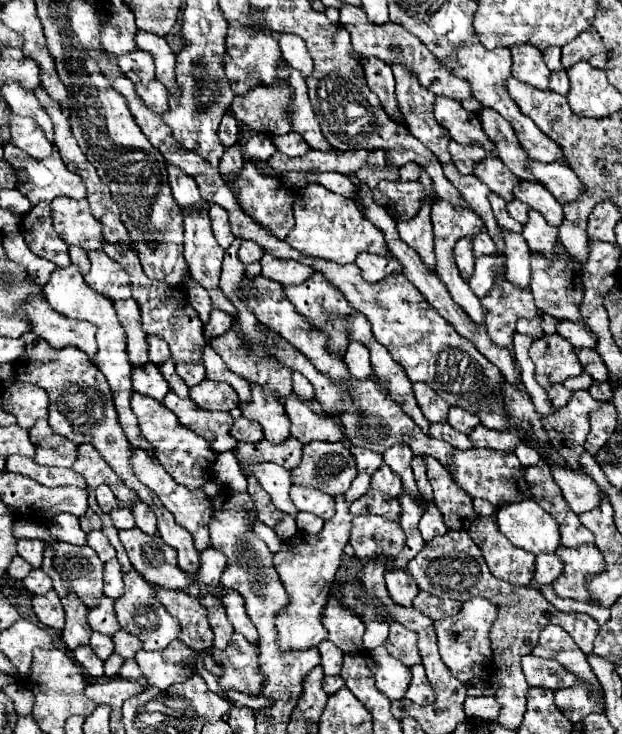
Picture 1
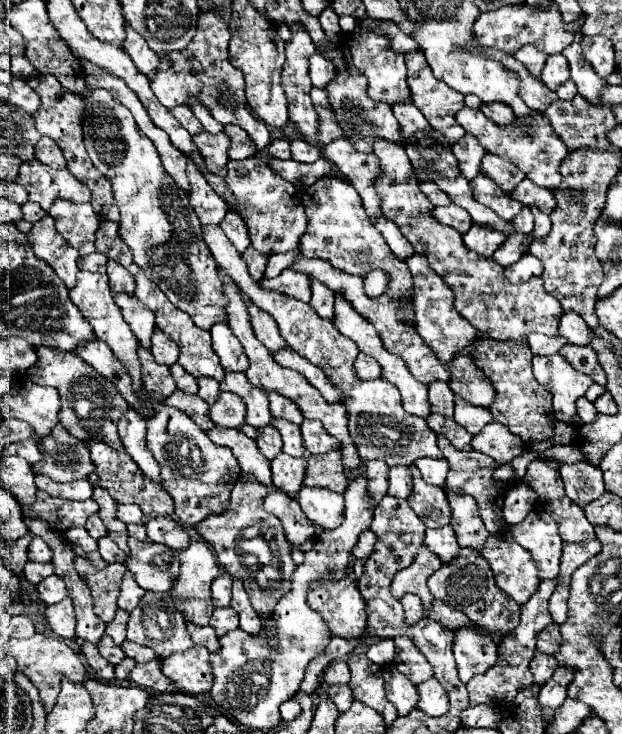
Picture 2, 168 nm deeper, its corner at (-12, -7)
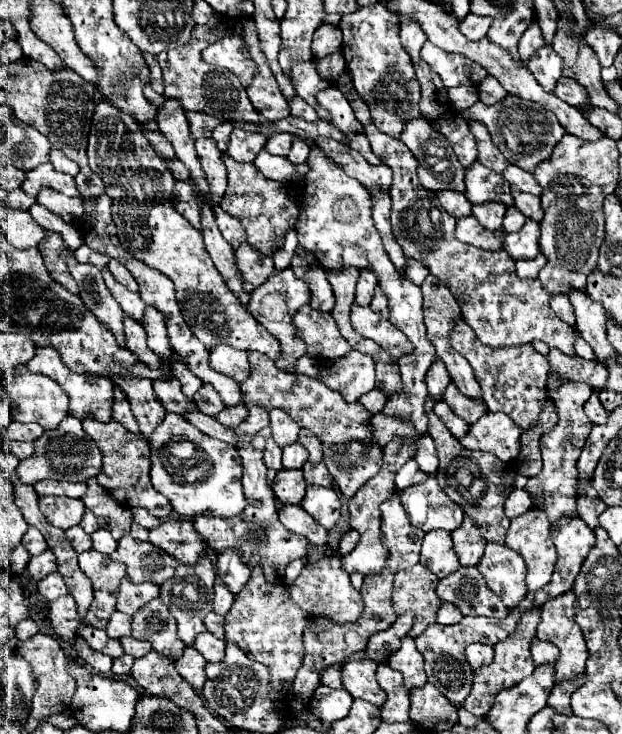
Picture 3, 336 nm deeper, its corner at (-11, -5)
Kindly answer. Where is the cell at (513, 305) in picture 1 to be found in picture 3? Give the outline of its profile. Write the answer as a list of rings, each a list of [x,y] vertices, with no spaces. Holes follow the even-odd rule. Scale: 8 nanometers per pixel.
[[[347,71],[339,75],[337,89],[345,93],[349,99],[355,117],[363,123],[365,135],[371,143],[373,153],[393,171],[393,185],[389,189],[393,209],[391,209],[391,225],[393,235],[407,257],[415,259],[417,251],[421,251],[421,261],[431,269],[431,273],[447,285],[451,295],[459,301],[463,319],[477,333],[479,341],[485,345],[521,345],[531,341],[543,341],[549,347],[561,349],[567,355],[575,355],[575,335],[577,331],[571,325],[559,321],[549,307],[549,293],[543,289],[539,279],[519,279],[515,273],[515,261],[507,257],[507,253],[489,253],[485,249],[467,245],[455,237],[455,219],[445,213],[439,205],[437,193],[431,193],[417,179],[417,167],[413,153],[403,145],[403,141],[381,133],[369,117],[365,101],[353,91],[351,77]]]

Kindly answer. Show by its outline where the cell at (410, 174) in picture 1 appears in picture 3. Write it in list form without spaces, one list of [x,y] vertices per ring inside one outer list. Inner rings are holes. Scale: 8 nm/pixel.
[[[443,191],[443,193],[437,193],[439,197],[439,203],[443,205],[443,209],[453,215],[453,217],[467,217],[471,215],[471,203],[467,201],[467,197],[463,193],[455,193],[455,191]]]

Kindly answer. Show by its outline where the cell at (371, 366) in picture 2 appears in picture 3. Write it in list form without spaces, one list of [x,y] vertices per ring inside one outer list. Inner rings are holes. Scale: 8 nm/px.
[[[349,351],[341,359],[321,361],[319,381],[341,393],[347,403],[355,403],[363,393],[375,389],[375,361],[359,351]]]

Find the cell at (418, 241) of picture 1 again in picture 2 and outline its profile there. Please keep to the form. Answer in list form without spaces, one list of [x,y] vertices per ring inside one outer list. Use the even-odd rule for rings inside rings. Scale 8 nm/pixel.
[[[414,253],[406,259],[406,265],[412,273],[414,279],[414,293],[412,293],[412,305],[414,305],[414,315],[416,315],[416,329],[422,335],[422,339],[432,347],[438,359],[450,361],[462,347],[466,347],[474,337],[476,329],[460,317],[460,313],[454,309],[454,295],[452,289],[428,267],[428,259],[424,255]]]

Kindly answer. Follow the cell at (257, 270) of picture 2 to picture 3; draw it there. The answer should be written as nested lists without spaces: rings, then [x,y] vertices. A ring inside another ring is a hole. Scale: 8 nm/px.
[[[243,243],[235,249],[235,265],[239,265],[239,275],[243,277],[243,289],[249,293],[255,291],[267,277],[275,273],[273,257],[263,257],[259,251],[251,249],[249,243]]]

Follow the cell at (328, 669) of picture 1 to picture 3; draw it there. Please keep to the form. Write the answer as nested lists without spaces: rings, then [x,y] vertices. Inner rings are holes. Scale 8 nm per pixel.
[[[327,667],[321,673],[321,683],[331,689],[341,689],[341,671],[337,667]]]

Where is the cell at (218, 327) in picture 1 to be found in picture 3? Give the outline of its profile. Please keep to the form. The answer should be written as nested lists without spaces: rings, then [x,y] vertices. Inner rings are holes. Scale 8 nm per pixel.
[[[219,343],[211,349],[209,367],[217,373],[223,373],[223,375],[235,379],[237,383],[243,383],[251,375],[247,351],[237,351],[237,349],[229,347],[227,343]]]

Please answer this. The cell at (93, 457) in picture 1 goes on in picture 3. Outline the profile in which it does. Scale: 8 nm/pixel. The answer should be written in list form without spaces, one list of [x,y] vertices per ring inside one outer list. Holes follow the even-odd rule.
[[[87,417],[83,421],[83,429],[103,453],[103,469],[97,475],[97,483],[103,489],[107,489],[119,503],[127,501],[127,507],[145,507],[151,515],[159,519],[167,517],[171,513],[171,503],[167,501],[167,497],[155,491],[149,479],[149,469],[151,469],[149,449],[147,449],[149,441],[145,437],[131,437],[131,433],[127,433],[127,429],[123,429],[123,425],[119,425],[117,421],[101,423]]]

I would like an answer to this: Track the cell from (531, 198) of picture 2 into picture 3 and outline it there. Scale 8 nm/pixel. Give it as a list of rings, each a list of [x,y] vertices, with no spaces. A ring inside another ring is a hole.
[[[507,165],[507,169],[501,173],[513,187],[525,191],[525,193],[533,193],[533,195],[541,195],[541,187],[535,181],[535,177],[515,165]]]

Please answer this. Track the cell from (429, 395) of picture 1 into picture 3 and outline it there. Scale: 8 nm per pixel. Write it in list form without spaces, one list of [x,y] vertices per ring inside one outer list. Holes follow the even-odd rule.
[[[435,357],[435,361],[431,363],[429,371],[427,371],[427,389],[429,389],[429,395],[435,399],[435,401],[441,401],[443,397],[443,391],[447,389],[447,385],[451,383],[451,377],[447,373],[447,367],[443,365],[443,361],[439,357]]]

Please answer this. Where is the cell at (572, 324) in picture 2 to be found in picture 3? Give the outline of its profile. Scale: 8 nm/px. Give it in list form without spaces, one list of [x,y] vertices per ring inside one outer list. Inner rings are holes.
[[[561,293],[551,295],[549,305],[551,305],[551,309],[555,311],[555,315],[557,315],[561,321],[565,321],[567,325],[575,327],[575,313],[573,313],[573,305],[571,305],[571,301],[569,301],[567,295],[561,295]]]

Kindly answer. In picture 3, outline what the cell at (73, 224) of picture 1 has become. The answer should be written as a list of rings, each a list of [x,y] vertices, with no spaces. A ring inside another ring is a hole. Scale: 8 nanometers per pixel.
[[[41,189],[37,203],[47,207],[51,213],[59,215],[67,223],[77,223],[83,217],[83,199],[81,197],[67,197],[63,193],[55,193],[53,189]]]

